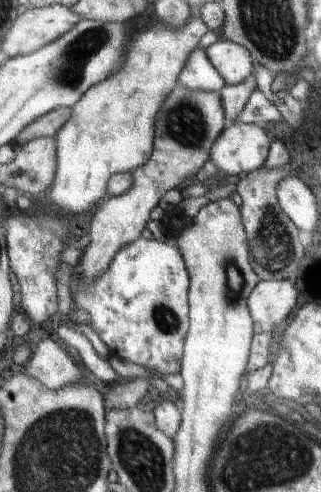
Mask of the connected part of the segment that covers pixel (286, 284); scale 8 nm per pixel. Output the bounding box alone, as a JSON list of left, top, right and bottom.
[247,280,298,328]

